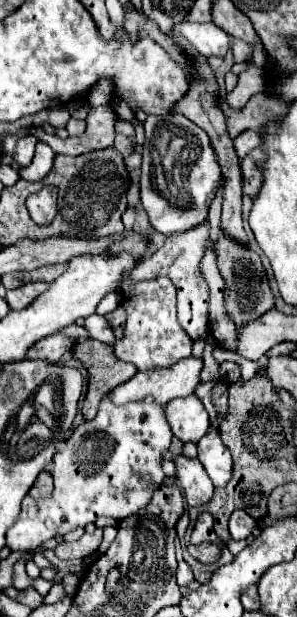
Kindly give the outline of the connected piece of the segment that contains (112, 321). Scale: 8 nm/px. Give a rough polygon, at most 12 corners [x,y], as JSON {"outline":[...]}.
{"outline":[[119,305],[107,313],[105,319],[113,327],[117,339],[123,335],[127,319],[125,309]]}

